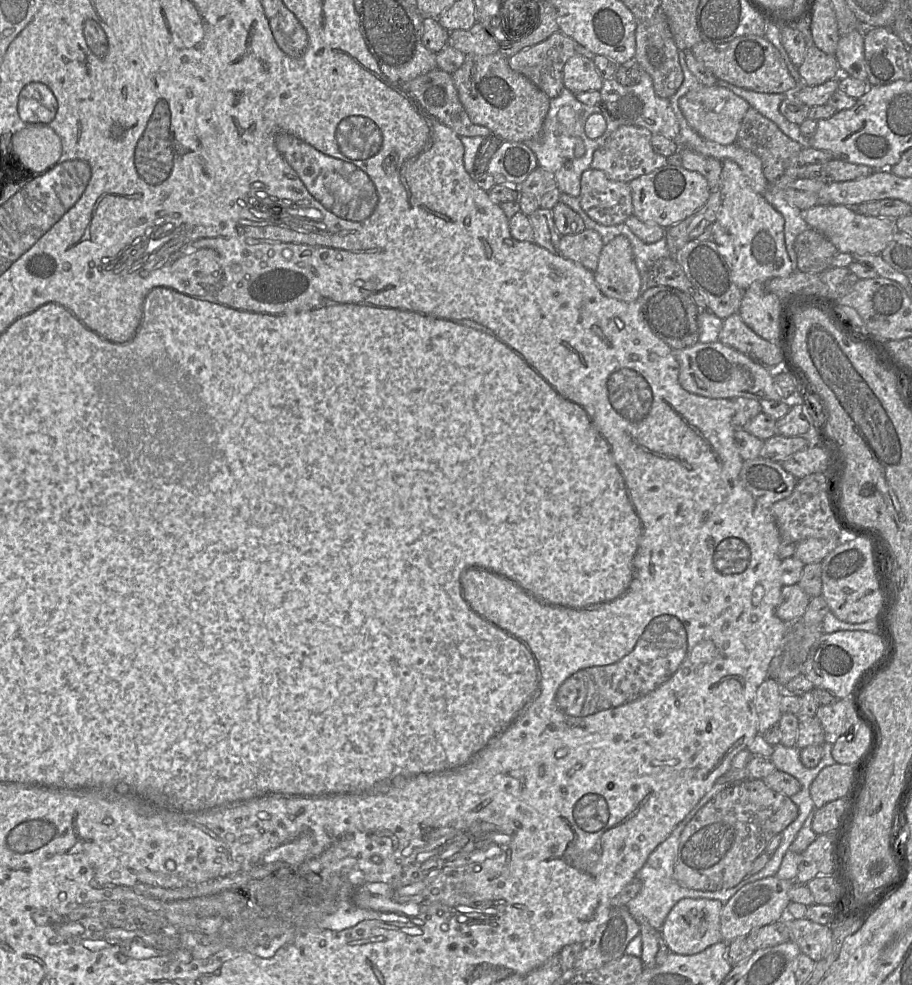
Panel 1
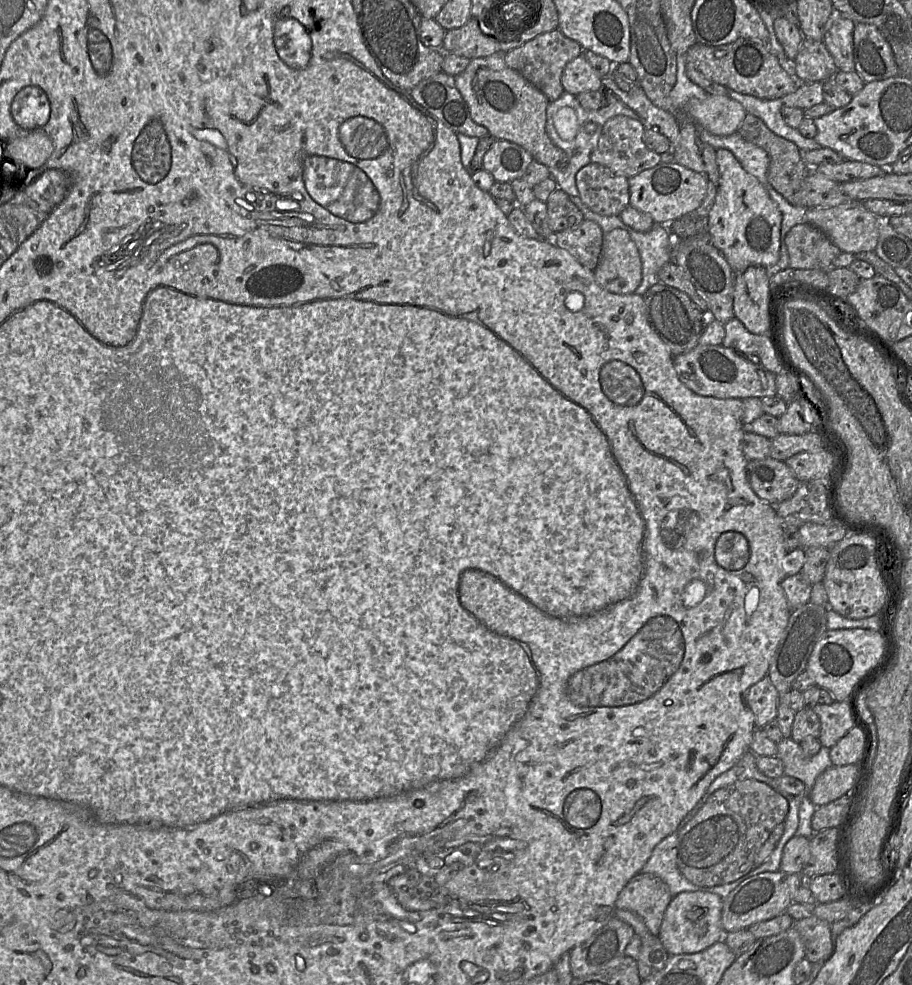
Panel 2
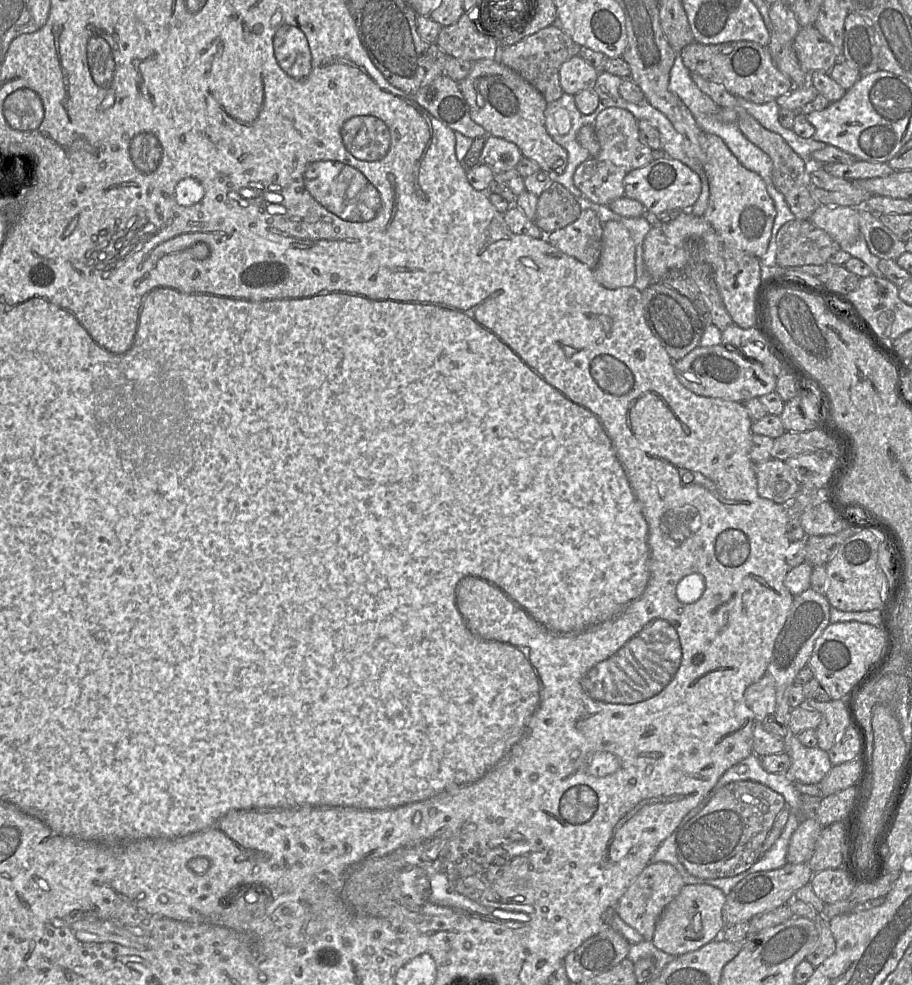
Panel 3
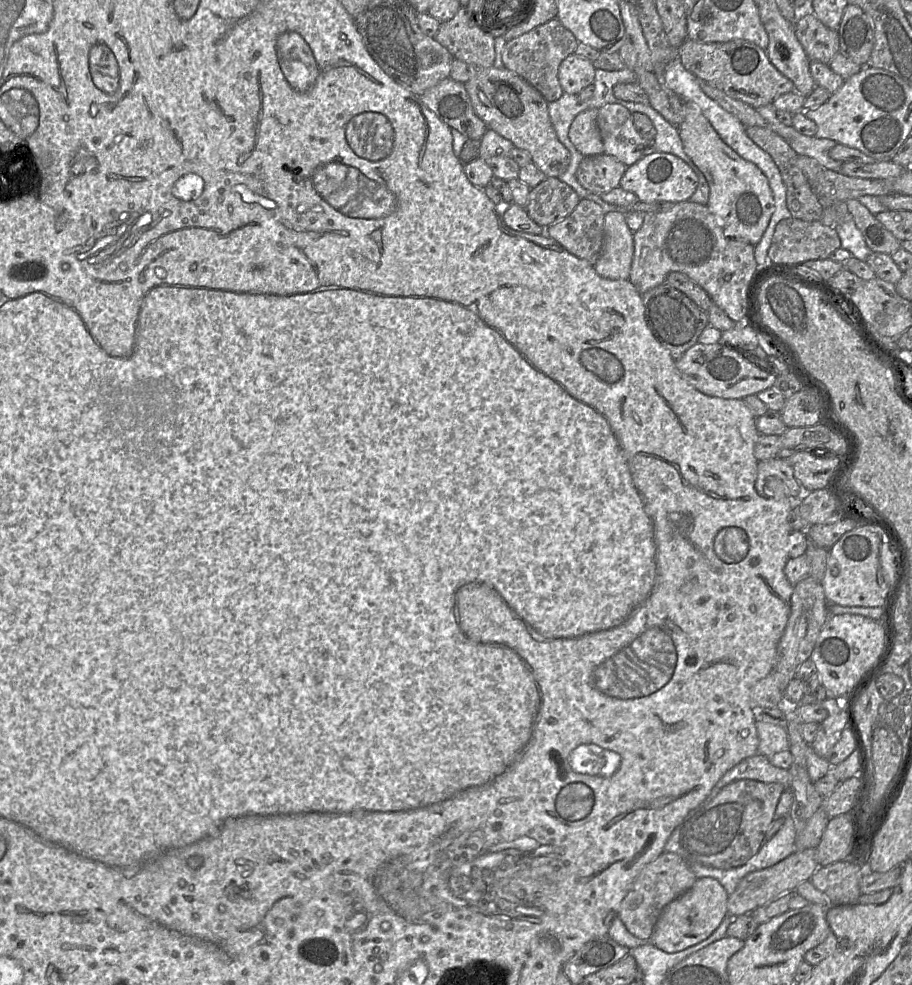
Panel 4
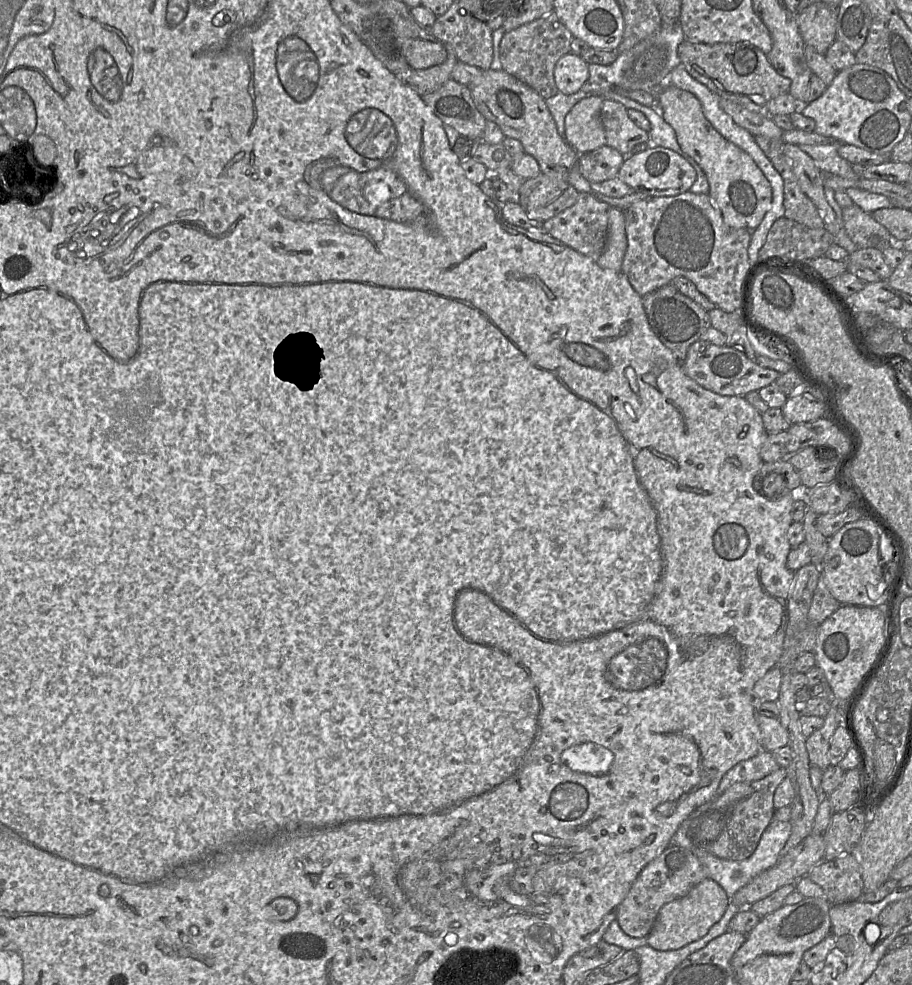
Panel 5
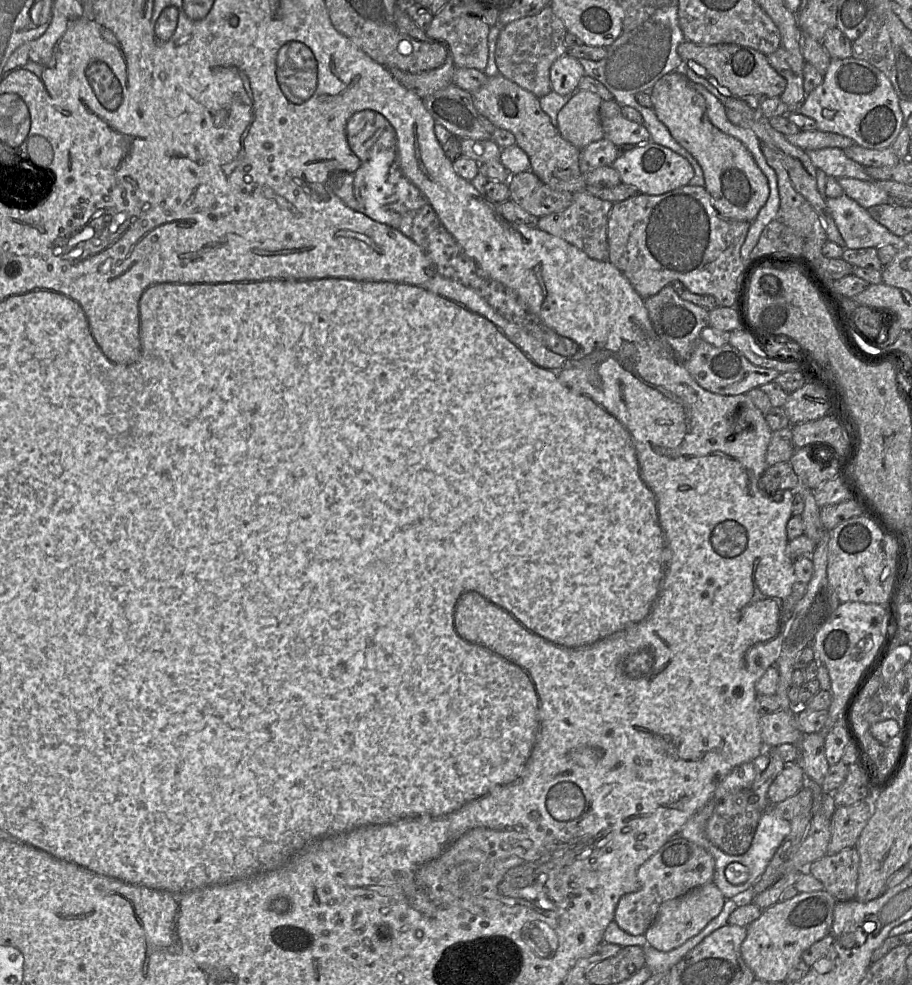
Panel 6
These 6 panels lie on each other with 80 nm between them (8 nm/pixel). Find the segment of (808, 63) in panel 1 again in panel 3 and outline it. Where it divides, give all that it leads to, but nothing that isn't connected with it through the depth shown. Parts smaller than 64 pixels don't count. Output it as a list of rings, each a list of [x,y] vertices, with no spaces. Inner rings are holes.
[[[815,26],[800,28],[793,40],[793,49],[802,69],[808,74],[814,71],[829,73],[838,61],[833,46]]]

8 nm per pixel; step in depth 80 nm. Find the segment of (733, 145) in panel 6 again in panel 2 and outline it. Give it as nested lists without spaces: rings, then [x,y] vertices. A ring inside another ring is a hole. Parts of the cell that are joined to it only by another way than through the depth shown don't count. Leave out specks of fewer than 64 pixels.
[[[716,150],[719,181],[713,207],[708,216],[708,235],[734,274],[750,266],[771,267],[780,258],[782,214],[759,180],[743,169],[733,153]]]

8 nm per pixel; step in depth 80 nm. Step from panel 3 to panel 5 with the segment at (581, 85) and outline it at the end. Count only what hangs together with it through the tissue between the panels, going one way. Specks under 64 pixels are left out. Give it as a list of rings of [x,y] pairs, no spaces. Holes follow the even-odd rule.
[[[573,53],[561,57],[554,69],[554,79],[559,92],[565,95],[579,92],[589,81],[588,65],[582,57]]]

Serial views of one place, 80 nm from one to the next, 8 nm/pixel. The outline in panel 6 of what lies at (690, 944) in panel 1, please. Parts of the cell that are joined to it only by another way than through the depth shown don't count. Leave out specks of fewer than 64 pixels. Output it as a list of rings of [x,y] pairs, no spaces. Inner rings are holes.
[[[712,882],[697,887],[683,896],[664,902],[644,933],[648,945],[661,952],[669,952],[681,946],[699,934],[711,920],[720,914],[725,901],[721,891]]]

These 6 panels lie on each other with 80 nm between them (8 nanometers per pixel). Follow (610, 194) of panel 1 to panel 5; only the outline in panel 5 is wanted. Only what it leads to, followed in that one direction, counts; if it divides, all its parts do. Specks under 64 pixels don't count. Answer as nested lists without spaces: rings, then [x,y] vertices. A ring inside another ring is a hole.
[[[604,145],[593,151],[579,154],[579,171],[590,183],[604,182],[617,177],[625,158],[616,149]]]

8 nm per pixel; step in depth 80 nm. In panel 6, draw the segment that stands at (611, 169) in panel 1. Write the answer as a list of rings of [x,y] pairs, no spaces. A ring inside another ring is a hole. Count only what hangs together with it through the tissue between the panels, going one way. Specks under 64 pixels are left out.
[[[615,100],[601,103],[600,120],[604,138],[617,147],[650,141],[650,133],[647,128],[643,124],[625,118],[621,113],[621,105]]]

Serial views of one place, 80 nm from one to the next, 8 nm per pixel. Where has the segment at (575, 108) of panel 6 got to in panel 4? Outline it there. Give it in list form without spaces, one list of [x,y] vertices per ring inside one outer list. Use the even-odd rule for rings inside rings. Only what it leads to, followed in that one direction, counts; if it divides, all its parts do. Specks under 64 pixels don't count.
[[[586,109],[575,117],[569,127],[568,136],[570,141],[584,156],[604,153],[597,115],[597,109]]]

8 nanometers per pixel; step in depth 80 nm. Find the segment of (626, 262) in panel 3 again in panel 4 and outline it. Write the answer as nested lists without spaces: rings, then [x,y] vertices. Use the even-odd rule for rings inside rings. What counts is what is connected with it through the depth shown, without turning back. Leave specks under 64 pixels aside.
[[[617,211],[606,213],[603,248],[594,265],[597,274],[610,280],[629,279],[633,254],[633,233],[625,215]]]

